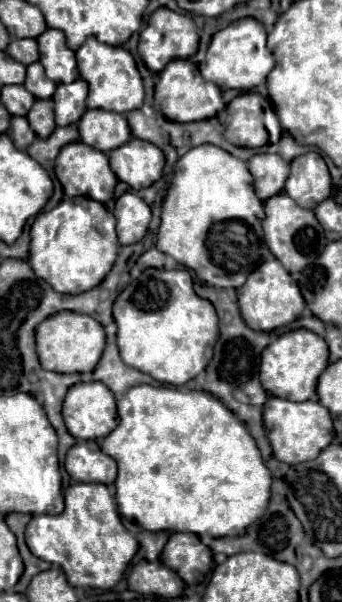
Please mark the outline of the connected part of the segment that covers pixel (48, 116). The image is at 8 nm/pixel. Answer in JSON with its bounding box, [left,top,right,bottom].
[26,100,56,138]

